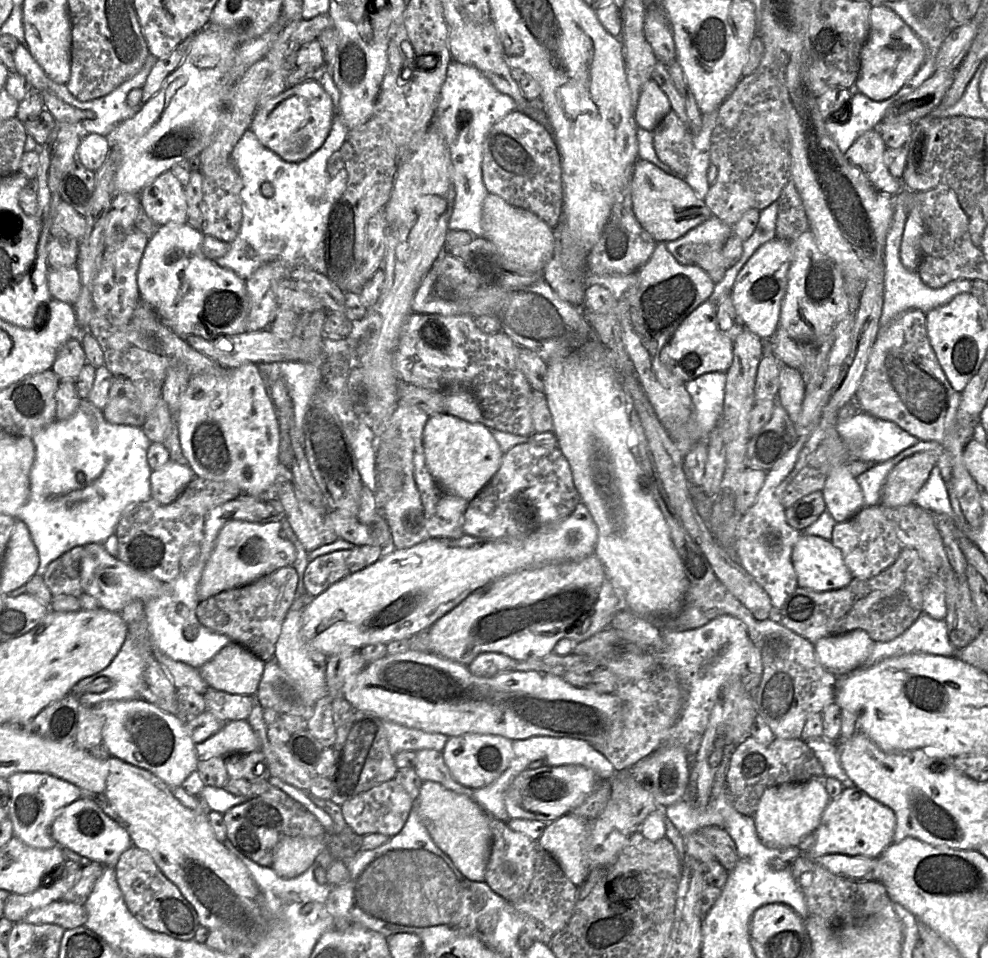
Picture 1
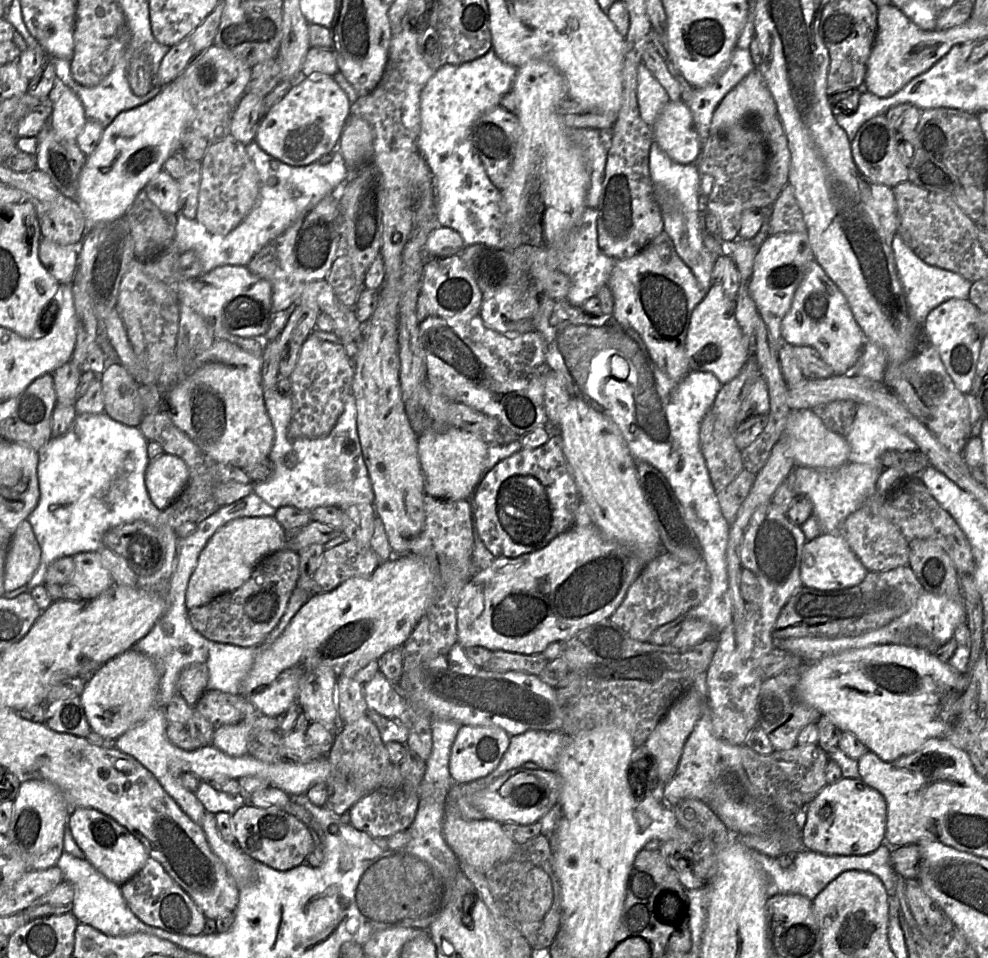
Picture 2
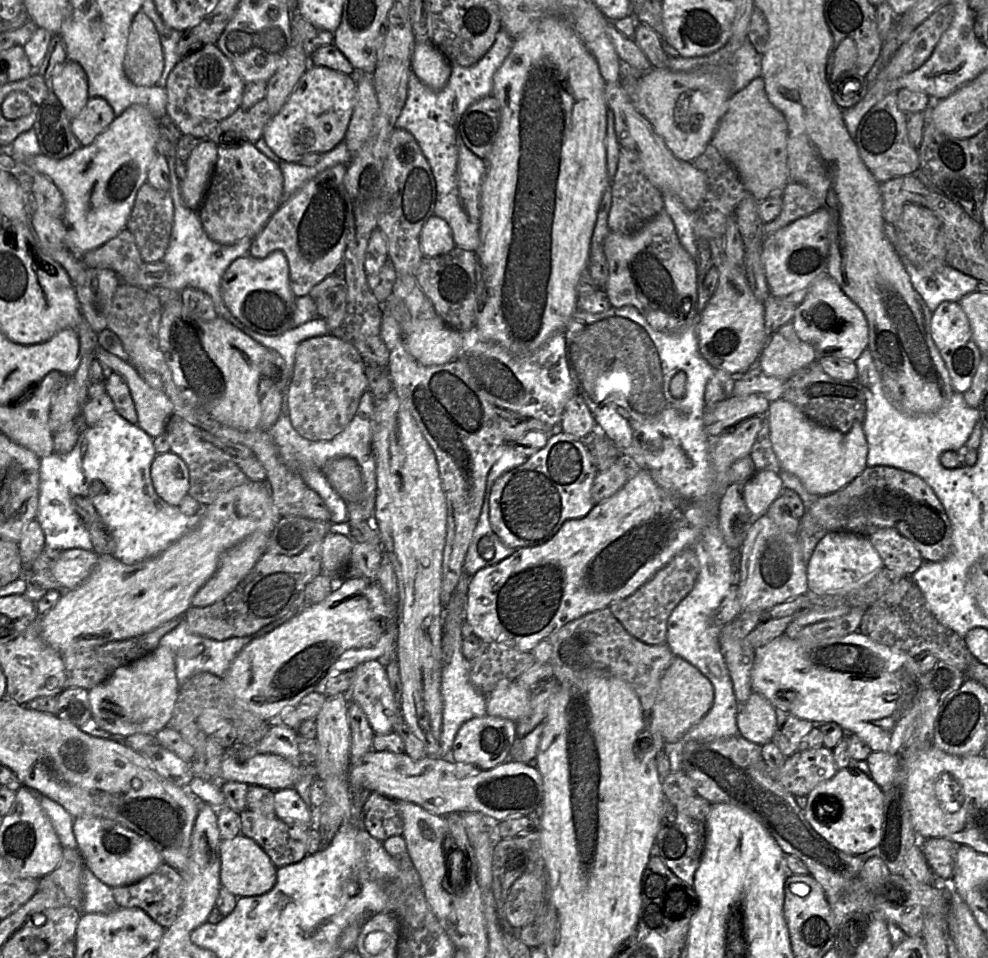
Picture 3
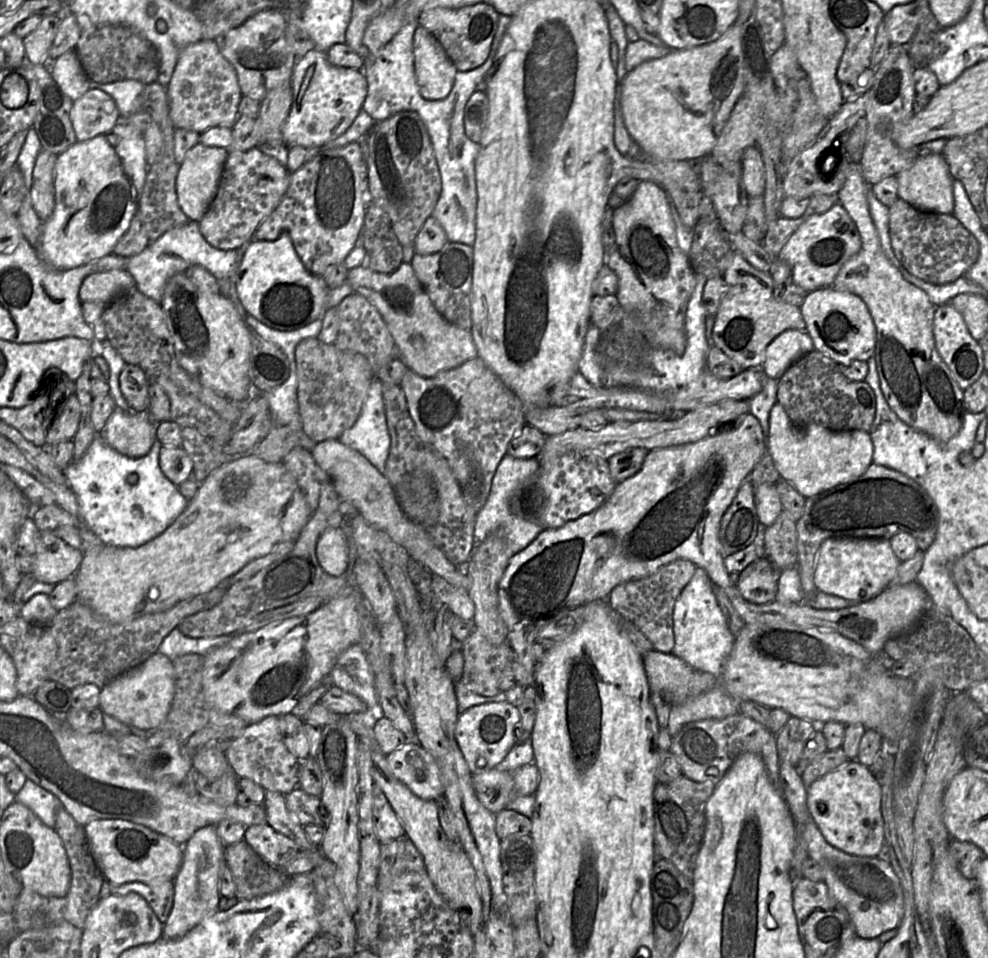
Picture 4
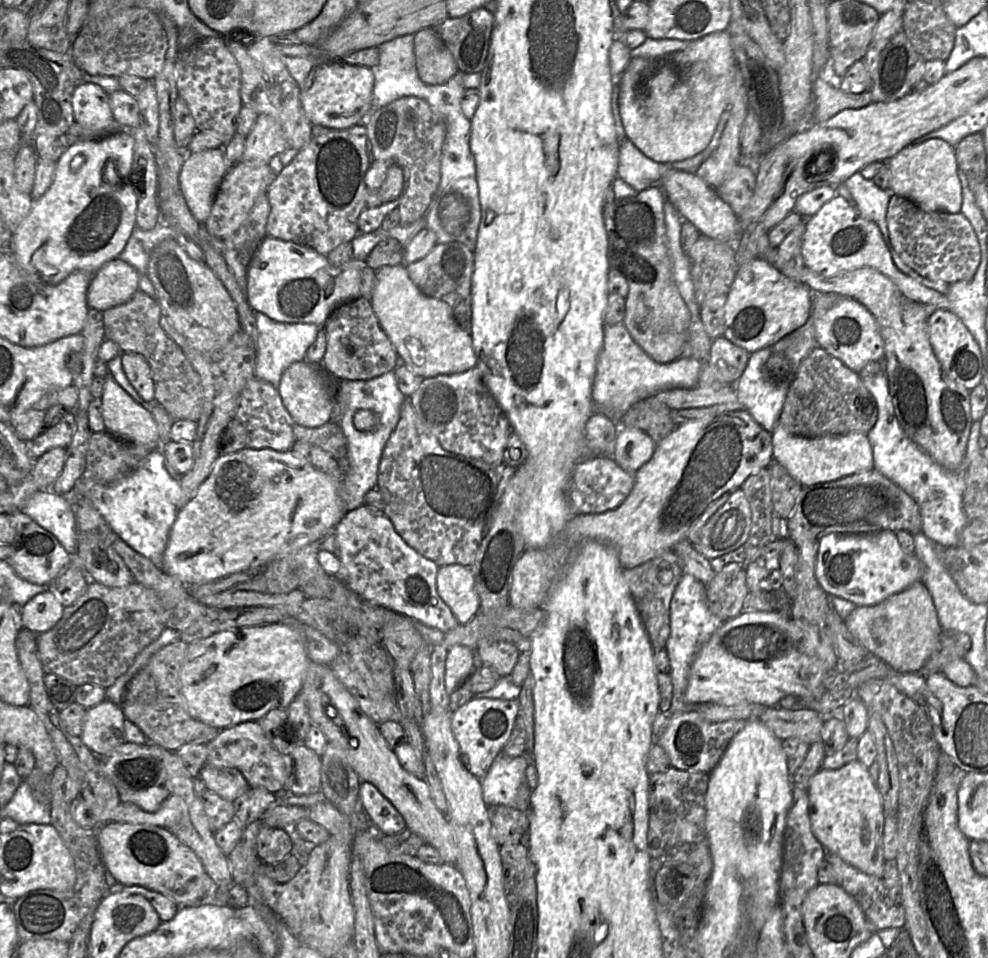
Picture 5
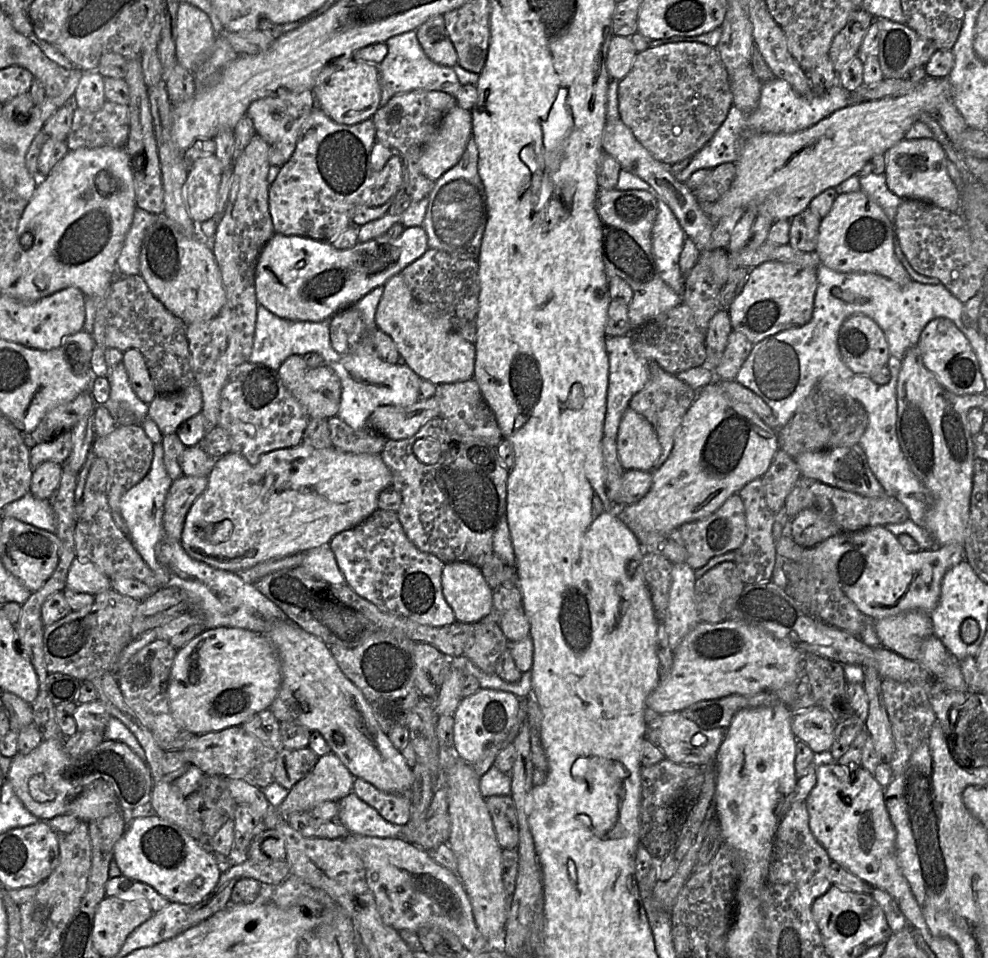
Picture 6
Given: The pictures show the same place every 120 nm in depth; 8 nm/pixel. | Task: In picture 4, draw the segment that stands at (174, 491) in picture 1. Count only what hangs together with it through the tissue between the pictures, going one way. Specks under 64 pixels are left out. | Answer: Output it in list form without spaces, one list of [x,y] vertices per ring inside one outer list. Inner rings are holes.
[[[161,446],[159,466],[163,474],[176,486],[192,476],[192,460],[181,447]]]

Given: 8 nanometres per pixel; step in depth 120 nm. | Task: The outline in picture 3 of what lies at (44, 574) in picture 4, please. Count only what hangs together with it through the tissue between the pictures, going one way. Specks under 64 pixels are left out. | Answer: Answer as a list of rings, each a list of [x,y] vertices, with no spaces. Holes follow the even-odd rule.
[[[72,548],[62,550],[52,575],[62,588],[74,589],[92,572],[99,555],[94,550]]]

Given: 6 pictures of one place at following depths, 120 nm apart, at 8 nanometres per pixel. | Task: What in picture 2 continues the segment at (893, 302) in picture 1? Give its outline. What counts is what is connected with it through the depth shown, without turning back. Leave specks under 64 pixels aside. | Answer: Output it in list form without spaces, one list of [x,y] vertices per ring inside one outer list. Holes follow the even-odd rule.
[[[896,233],[892,240],[896,267],[901,280],[911,315],[923,325],[928,313],[940,303],[951,298],[968,299],[971,281],[958,273],[929,265],[922,261]]]

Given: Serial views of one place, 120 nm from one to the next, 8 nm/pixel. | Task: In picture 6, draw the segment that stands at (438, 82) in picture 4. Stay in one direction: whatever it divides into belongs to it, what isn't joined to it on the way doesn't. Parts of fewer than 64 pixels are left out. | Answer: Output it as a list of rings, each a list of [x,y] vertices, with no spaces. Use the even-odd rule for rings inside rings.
[[[437,15],[416,29],[417,39],[429,59],[433,62],[454,67],[457,53],[445,27],[443,15]]]

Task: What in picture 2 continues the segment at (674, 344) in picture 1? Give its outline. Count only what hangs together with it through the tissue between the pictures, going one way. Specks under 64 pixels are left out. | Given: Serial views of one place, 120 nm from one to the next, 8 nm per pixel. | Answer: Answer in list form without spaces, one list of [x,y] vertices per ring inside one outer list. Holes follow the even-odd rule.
[[[721,283],[712,285],[692,313],[686,338],[689,370],[711,372],[722,384],[739,374],[751,353],[750,343],[743,337],[735,318],[735,305],[725,296]]]

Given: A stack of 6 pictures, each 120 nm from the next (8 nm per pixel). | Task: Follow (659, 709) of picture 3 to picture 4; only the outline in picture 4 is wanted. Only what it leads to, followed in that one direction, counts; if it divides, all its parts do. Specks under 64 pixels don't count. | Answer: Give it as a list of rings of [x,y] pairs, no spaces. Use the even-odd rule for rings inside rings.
[[[652,649],[643,656],[645,672],[653,693],[659,693],[671,706],[709,691],[716,678],[709,673],[692,668],[672,653]]]

